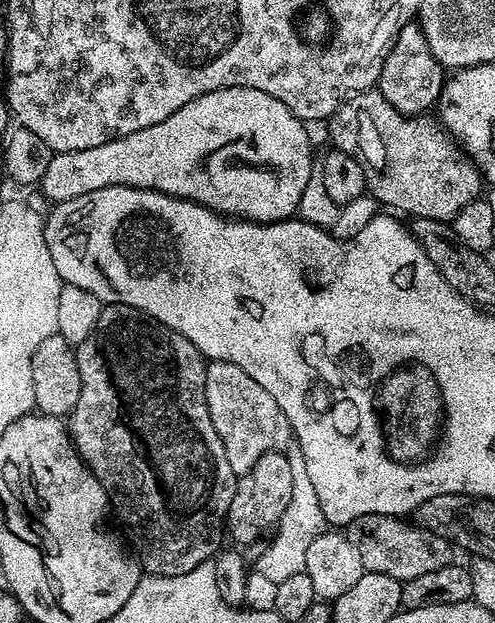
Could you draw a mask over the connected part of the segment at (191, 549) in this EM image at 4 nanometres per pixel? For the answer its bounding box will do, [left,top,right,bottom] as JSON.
[69,304,237,579]

